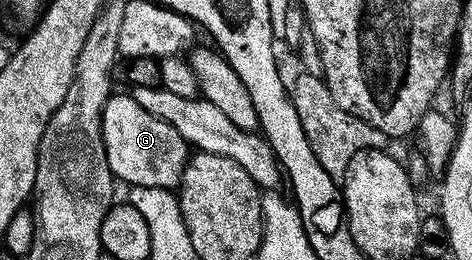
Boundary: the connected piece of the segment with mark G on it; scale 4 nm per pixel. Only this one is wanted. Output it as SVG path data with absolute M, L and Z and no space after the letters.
M117 92L107 100L103 108L102 136L106 158L116 181L123 183L124 180L127 186L137 188L174 189L178 185L183 167L187 165L189 145L169 122L161 122L161 118L140 106L134 95L121 96Z

